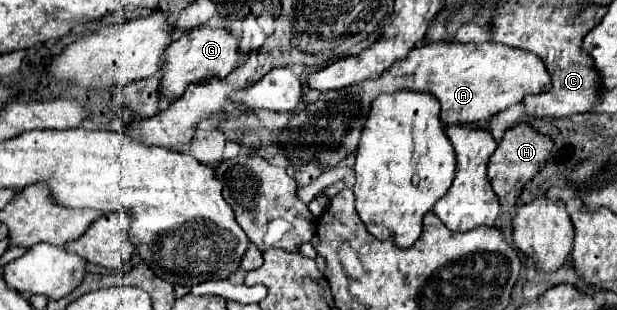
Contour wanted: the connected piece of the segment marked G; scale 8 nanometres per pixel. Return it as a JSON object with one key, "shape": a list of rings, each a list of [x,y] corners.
{"shape":[[[199,25],[195,29],[183,31],[177,41],[165,49],[165,65],[161,71],[161,95],[175,101],[183,95],[185,87],[203,81],[209,75],[227,77],[239,63],[241,53],[237,51],[237,37],[229,29],[217,29],[211,25]]]}

